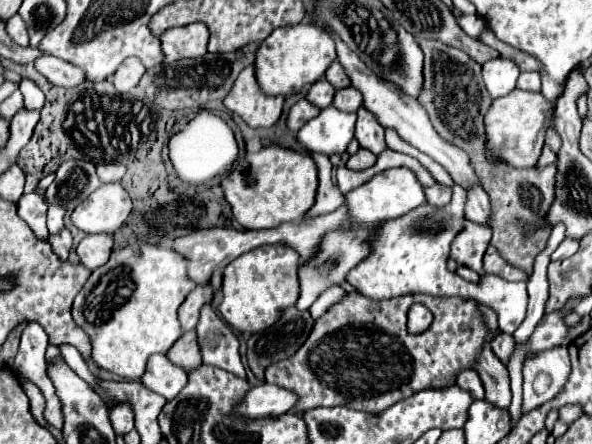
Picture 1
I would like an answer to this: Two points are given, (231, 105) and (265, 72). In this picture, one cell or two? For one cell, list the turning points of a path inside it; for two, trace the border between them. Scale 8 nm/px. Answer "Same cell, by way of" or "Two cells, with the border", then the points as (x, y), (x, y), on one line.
Two cells, with the border (254, 64), (255, 77), (257, 83), (259, 84), (259, 87), (261, 88), (261, 91), (264, 94), (267, 94), (268, 96), (282, 95), (286, 98)

